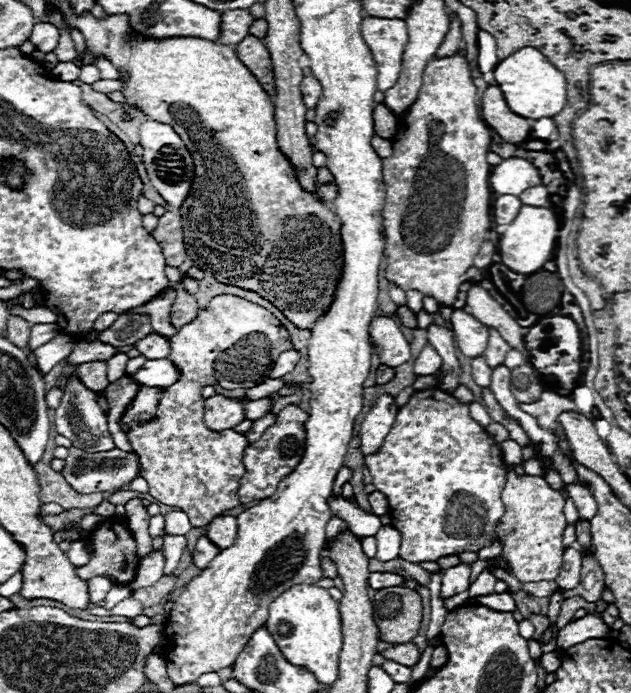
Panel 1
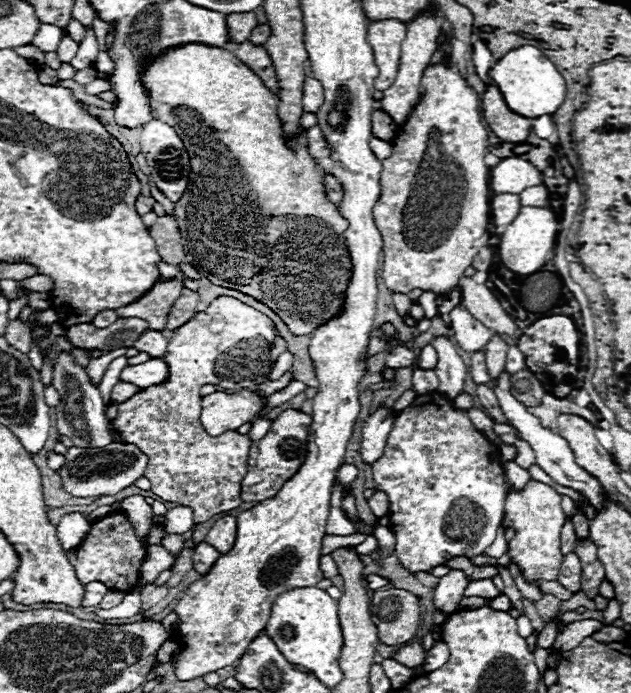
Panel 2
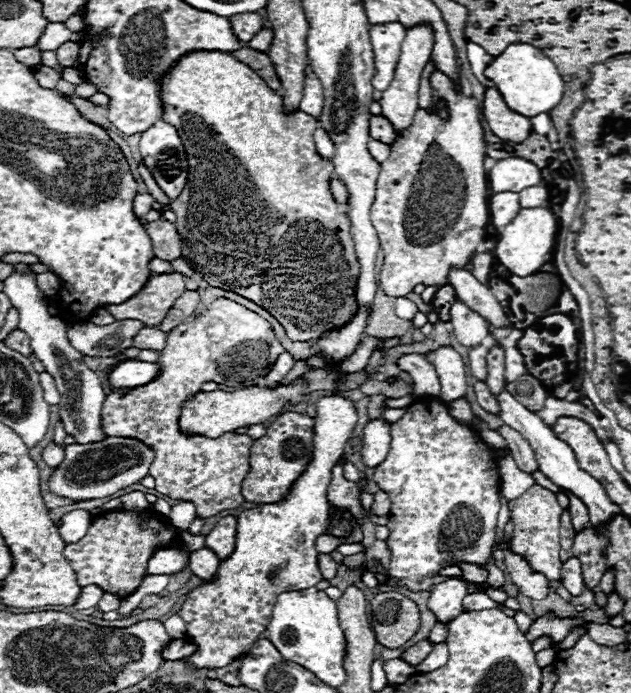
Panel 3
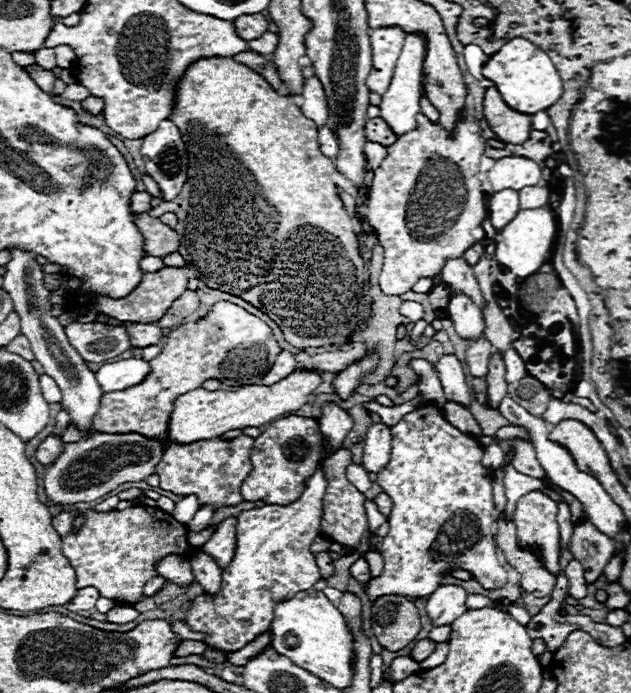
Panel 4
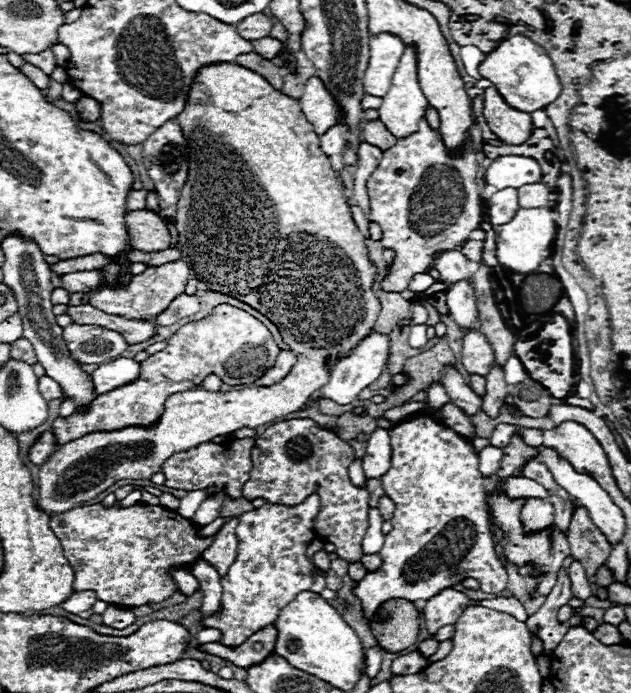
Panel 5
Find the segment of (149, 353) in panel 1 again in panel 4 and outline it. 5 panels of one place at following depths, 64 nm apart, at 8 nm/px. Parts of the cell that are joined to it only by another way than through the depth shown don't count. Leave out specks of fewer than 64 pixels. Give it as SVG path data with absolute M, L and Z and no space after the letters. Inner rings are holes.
M134 324L130 326L130 342L134 348L146 348L154 344L162 344L164 334L156 324Z

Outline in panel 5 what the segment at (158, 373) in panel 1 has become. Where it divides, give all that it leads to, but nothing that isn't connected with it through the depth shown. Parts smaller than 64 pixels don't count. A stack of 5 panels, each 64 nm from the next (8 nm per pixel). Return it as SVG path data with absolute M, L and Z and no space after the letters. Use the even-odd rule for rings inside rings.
M118 358L106 364L100 364L98 370L92 372L96 394L106 394L124 384L134 382L140 376L140 362L132 358Z

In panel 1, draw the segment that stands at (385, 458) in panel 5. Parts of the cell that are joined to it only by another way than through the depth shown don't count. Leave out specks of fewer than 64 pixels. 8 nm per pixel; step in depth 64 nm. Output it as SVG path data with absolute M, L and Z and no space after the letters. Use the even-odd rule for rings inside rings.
M382 394L376 404L370 408L370 412L364 416L364 422L360 426L360 440L362 440L362 454L374 454L386 434L390 432L394 418L398 414L398 406L390 394Z

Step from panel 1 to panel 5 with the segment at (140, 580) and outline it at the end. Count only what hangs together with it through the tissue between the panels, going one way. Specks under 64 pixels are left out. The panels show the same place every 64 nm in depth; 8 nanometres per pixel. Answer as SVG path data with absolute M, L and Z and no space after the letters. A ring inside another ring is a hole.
M182 566L182 568L172 568L170 574L172 574L172 578L174 578L174 582L176 582L176 586L178 586L180 592L184 592L184 594L194 594L194 592L198 590L198 582L196 582L196 578L192 576L190 568L184 568L184 566Z

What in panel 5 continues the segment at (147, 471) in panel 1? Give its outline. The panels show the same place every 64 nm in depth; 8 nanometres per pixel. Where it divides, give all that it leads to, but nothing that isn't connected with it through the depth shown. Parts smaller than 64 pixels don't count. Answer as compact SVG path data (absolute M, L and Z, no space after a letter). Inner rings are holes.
M218 304L208 318L184 324L174 336L168 338L168 346L162 352L144 360L140 378L136 382L130 382L120 390L100 394L92 402L88 414L56 418L52 432L62 446L90 432L112 432L128 426L148 428L160 420L164 402L170 394L186 392L194 386L200 386L208 374L216 374L230 386L252 384L262 374L266 374L266 370L270 370L278 352L280 348L276 346L270 330L260 320L236 306ZM240 438L234 440L234 444L212 444L206 442L202 446L196 446L194 450L186 450L182 454L174 454L166 460L166 466L162 466L162 474L166 476L164 486L176 488L176 490L204 490L206 486L214 486L214 494L226 490L226 496L232 500L238 500L242 496L242 484L250 478L252 462L250 462L250 450L252 450L254 438Z

